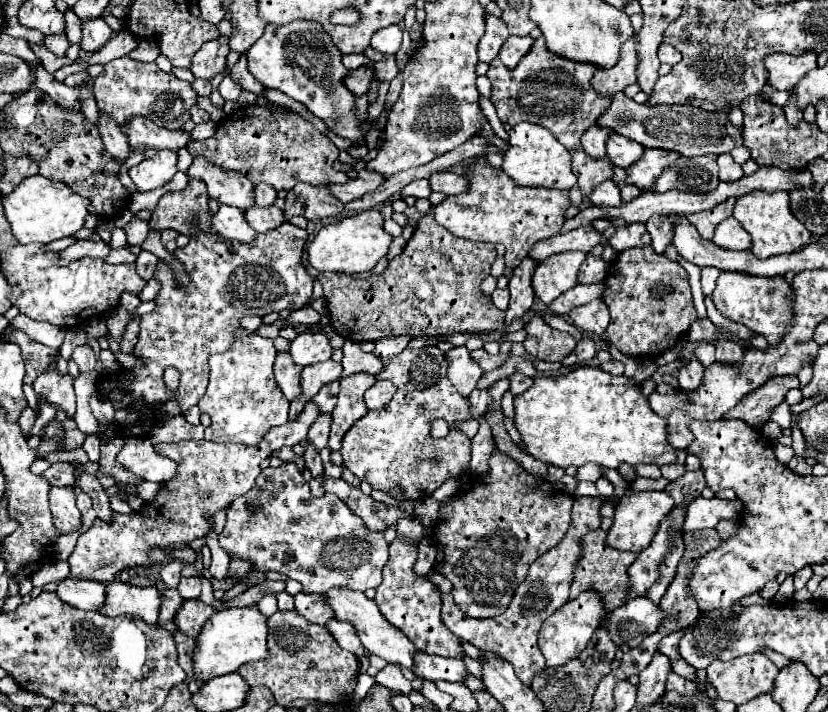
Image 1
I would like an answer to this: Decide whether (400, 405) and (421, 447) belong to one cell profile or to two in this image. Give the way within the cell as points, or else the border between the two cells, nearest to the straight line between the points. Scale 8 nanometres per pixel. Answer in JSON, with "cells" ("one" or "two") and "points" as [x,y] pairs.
{"cells":"one","points":[[404,428]]}

